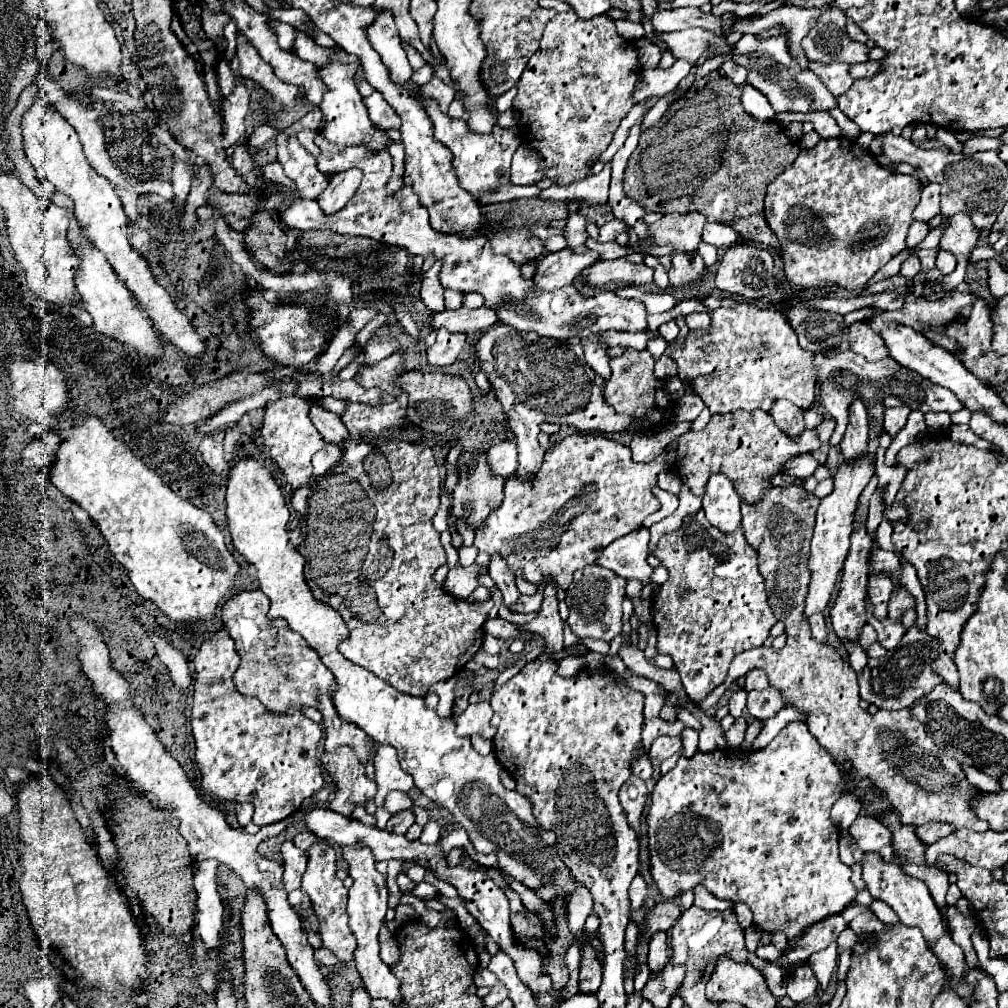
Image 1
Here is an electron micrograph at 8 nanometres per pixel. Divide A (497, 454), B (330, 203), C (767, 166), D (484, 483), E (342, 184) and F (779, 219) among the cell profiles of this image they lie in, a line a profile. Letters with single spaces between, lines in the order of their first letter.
A
B E
C
D
F

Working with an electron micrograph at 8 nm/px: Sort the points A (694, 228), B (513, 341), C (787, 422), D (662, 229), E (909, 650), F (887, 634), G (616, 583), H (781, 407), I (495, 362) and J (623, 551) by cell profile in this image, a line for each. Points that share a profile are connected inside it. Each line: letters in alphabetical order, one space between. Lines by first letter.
A D
B I
C H
E
F
G
J

